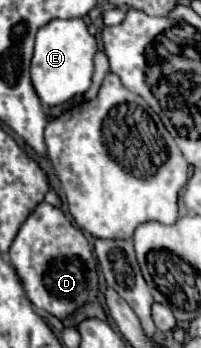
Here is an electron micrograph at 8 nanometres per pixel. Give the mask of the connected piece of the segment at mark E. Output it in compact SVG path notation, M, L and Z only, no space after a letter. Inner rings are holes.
M81 18L51 20L37 32L35 54L31 60L31 82L43 104L49 108L67 102L73 96L85 94L93 76L93 52L97 50L95 38L87 32Z

